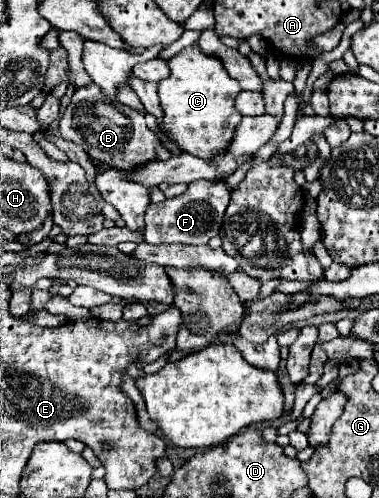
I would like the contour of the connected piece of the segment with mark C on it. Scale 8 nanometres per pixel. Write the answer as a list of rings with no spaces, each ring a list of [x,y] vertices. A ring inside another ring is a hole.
[[[198,43],[182,49],[168,61],[170,77],[158,83],[158,97],[164,109],[164,125],[162,129],[170,135],[172,141],[180,145],[182,151],[210,159],[222,151],[226,151],[234,127],[240,123],[242,115],[234,107],[234,99],[242,91],[238,81],[234,81],[222,61],[218,57],[210,57],[210,53],[202,53]]]

